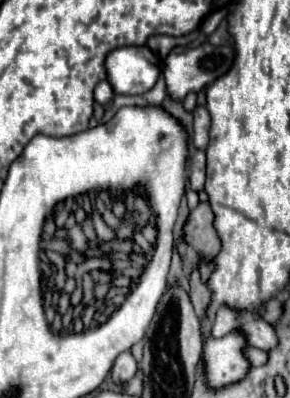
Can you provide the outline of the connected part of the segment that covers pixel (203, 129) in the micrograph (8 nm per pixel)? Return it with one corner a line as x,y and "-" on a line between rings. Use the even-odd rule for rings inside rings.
205,107
195,109
195,123
193,123
193,145
195,149
205,149
209,143
209,127
211,117

